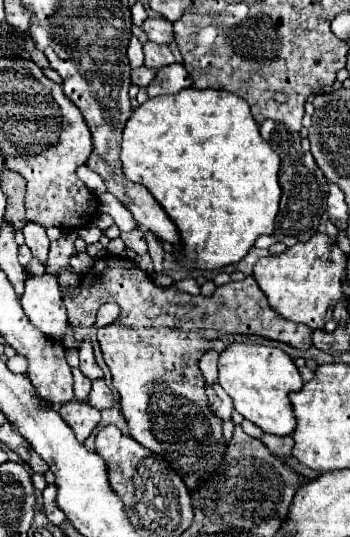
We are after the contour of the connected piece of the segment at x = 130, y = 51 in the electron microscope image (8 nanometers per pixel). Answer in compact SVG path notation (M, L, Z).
M131 37L131 43L127 47L127 57L129 57L131 69L137 69L143 65L143 45L137 37Z

